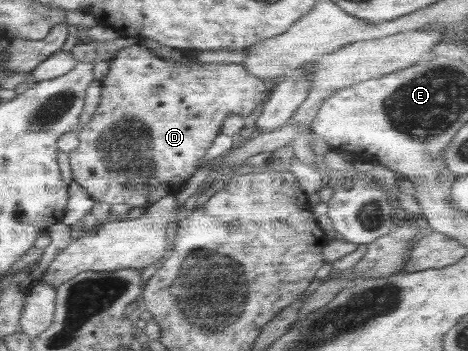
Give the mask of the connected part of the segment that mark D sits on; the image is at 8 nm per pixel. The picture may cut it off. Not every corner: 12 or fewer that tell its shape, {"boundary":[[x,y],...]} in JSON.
{"boundary":[[121,49],[69,154],[95,200],[175,195],[270,84]]}

